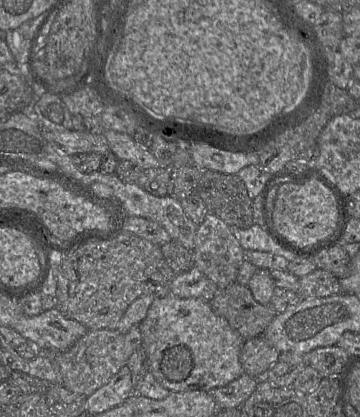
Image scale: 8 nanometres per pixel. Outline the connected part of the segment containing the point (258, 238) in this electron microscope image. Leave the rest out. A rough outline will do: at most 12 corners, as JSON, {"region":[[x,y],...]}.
{"region":[[263,226],[230,227],[244,250],[270,252],[288,261],[292,252],[277,244]]}

